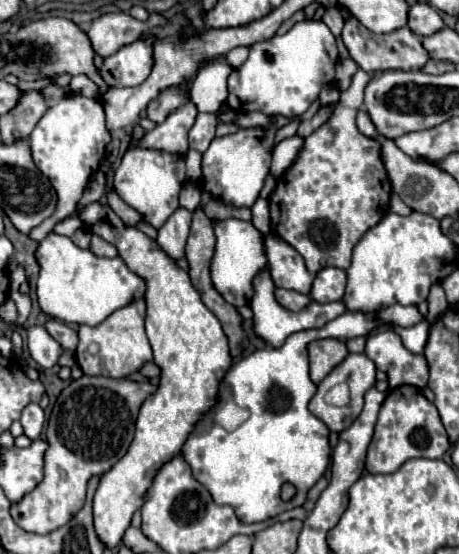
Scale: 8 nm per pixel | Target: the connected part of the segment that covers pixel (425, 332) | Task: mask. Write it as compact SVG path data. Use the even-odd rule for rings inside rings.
M419 322L411 328L393 326L393 330L401 336L407 350L411 350L415 354L423 354L423 348L425 348L425 342L427 342L427 336L429 336L429 322Z

